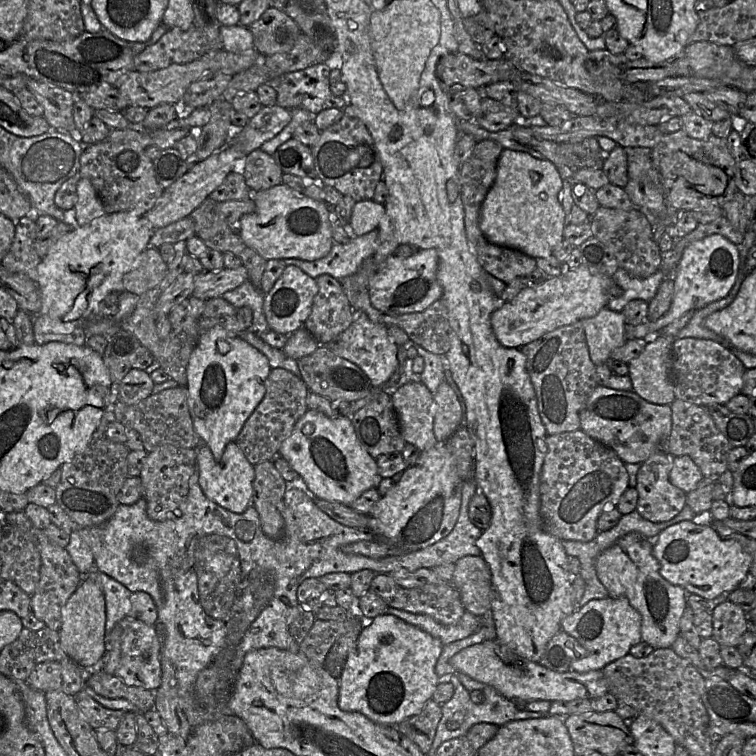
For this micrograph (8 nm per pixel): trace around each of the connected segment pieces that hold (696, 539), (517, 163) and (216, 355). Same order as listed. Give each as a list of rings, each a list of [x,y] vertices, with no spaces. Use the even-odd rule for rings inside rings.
[[[681,521],[664,529],[653,540],[653,554],[660,563],[660,574],[673,585],[680,586],[687,593],[697,594],[706,599],[714,599],[723,593],[739,588],[740,583],[750,572],[752,556],[734,539],[722,538],[712,525]]]
[[[503,149],[496,179],[480,209],[479,228],[495,245],[519,250],[535,259],[549,257],[564,240],[565,214],[559,200],[561,190],[562,179],[552,162]]]
[[[221,326],[200,334],[187,366],[188,408],[194,430],[201,442],[208,445],[217,462],[221,461],[225,446],[236,440],[246,420],[263,399],[271,369],[268,358],[262,352]]]

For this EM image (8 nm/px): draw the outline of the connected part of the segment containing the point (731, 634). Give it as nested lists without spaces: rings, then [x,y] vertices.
[[[727,600],[715,607],[713,617],[713,638],[721,646],[739,645],[742,636],[750,629],[747,613],[737,604]]]

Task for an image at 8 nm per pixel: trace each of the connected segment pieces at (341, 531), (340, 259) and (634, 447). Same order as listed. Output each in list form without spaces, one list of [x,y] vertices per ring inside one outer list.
[[[196,464],[196,470],[189,480],[189,492],[188,495],[180,506],[174,511],[174,518],[167,519],[165,521],[154,521],[151,520],[146,512],[146,501],[144,498],[140,498],[137,502],[131,505],[120,504],[114,515],[104,524],[94,527],[78,528],[70,534],[70,540],[65,547],[68,554],[70,555],[73,563],[76,565],[82,576],[85,576],[91,571],[95,572],[94,576],[97,577],[101,585],[101,589],[105,599],[105,636],[109,634],[113,627],[123,618],[127,617],[130,610],[130,596],[133,592],[143,591],[148,593],[153,599],[157,612],[158,612],[158,623],[162,630],[162,655],[163,657],[169,658],[172,662],[175,675],[178,683],[178,693],[180,707],[182,708],[190,726],[195,728],[206,722],[215,721],[224,715],[233,715],[229,710],[229,702],[235,690],[236,681],[238,678],[239,671],[243,664],[245,655],[256,649],[275,647],[281,650],[288,650],[290,644],[290,633],[289,627],[293,620],[297,616],[297,612],[301,605],[297,599],[297,588],[306,579],[309,578],[320,578],[328,573],[345,572],[352,574],[354,572],[368,569],[375,572],[375,574],[389,574],[399,569],[406,569],[409,571],[416,571],[420,568],[434,568],[440,565],[455,564],[460,558],[464,556],[482,556],[481,550],[477,547],[476,541],[482,535],[482,530],[476,527],[469,519],[468,507],[471,498],[478,491],[478,487],[474,479],[465,480],[462,487],[461,505],[459,510],[459,516],[457,522],[452,531],[440,541],[434,543],[431,546],[423,548],[421,550],[404,553],[401,555],[390,555],[380,559],[373,559],[363,555],[356,554],[345,554],[341,547],[344,545],[352,544],[358,541],[374,541],[375,536],[369,530],[360,530],[357,528],[351,528],[340,524],[339,522],[330,518],[326,513],[318,508],[315,504],[310,493],[297,486],[297,484],[287,482],[287,489],[283,496],[283,511],[282,517],[284,519],[284,535],[279,540],[273,540],[267,537],[261,528],[260,518],[257,510],[253,505],[250,505],[243,513],[233,513],[218,504],[209,500],[202,492],[199,485],[199,471]]]
[[[378,228],[361,236],[351,234],[351,240],[346,244],[333,241],[331,251],[324,258],[314,261],[287,258],[284,261],[287,266],[296,266],[314,279],[320,275],[328,274],[341,280],[355,274],[363,262],[373,254],[378,235]]]
[[[597,386],[580,412],[580,430],[613,449],[624,463],[645,462],[668,438],[672,429],[671,405],[650,403],[634,391]]]

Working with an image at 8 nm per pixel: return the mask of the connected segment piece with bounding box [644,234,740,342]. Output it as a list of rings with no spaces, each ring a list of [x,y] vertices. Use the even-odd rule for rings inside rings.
[[[713,234],[690,243],[684,250],[679,264],[672,277],[674,297],[669,310],[656,321],[648,321],[648,335],[644,339],[649,342],[662,328],[671,324],[690,311],[697,311],[708,304],[725,298],[736,282],[740,271],[740,253],[724,236]]]

